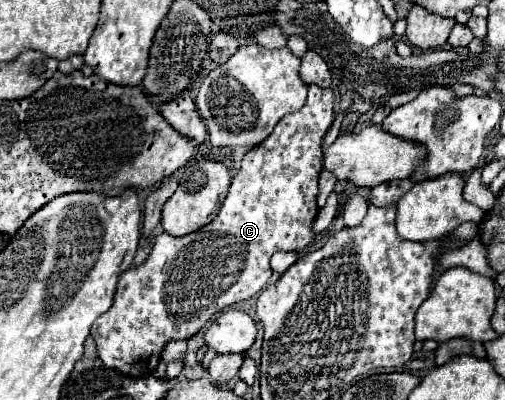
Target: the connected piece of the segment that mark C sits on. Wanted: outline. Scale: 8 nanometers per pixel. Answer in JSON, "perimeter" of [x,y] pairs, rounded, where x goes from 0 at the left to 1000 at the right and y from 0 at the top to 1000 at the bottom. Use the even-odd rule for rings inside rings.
{"perimeter":[[[614,210],[614,215],[610,215],[610,250],[606,250],[606,260],[602,260],[590,280],[582,280],[582,285],[574,285],[574,290],[562,290],[562,295],[547,310],[543,330],[539,330],[519,360],[503,365],[499,375],[491,375],[491,380],[483,385],[479,415],[475,415],[475,425],[467,430],[467,445],[459,445],[451,490],[444,495],[444,510],[440,510],[440,520],[436,520],[436,535],[428,540],[428,550],[424,550],[420,560],[412,560],[412,565],[404,565],[404,570],[396,570],[392,580],[380,580],[380,585],[372,585],[372,590],[333,590],[329,580],[317,585],[317,590],[309,590],[309,610],[305,610],[305,620],[301,620],[297,645],[289,650],[289,660],[281,660],[281,665],[273,665],[273,670],[253,670],[253,680],[246,680],[246,685],[238,690],[238,705],[234,705],[234,720],[230,720],[230,740],[226,740],[222,770],[182,810],[182,830],[178,830],[178,835],[182,835],[182,845],[190,850],[194,890],[198,890],[198,900],[206,905],[206,915],[218,915],[218,920],[226,920],[226,925],[234,925],[234,930],[242,930],[242,935],[250,935],[250,940],[261,940],[261,945],[269,945],[269,940],[289,940],[289,935],[305,930],[305,925],[309,925],[309,910],[313,910],[313,900],[317,900],[317,880],[321,880],[321,870],[325,870],[325,860],[329,860],[333,850],[349,850],[349,845],[372,850],[372,845],[384,840],[428,780],[436,780],[440,770],[448,770],[448,765],[455,765],[455,760],[463,760],[463,755],[491,750],[491,745],[499,745],[503,735],[511,735],[519,720],[527,720],[531,700],[539,695],[535,645],[539,645],[543,630],[554,630],[554,625],[562,625],[562,630],[598,630],[598,625],[622,600],[626,585],[622,585],[618,565],[622,565],[622,545],[626,545],[626,535],[630,535],[626,485],[630,485],[630,440],[634,440],[634,425],[638,425],[638,350],[642,350],[650,320],[657,315],[657,305],[661,305],[661,230],[657,230],[653,220],[626,220],[622,210]]]}

